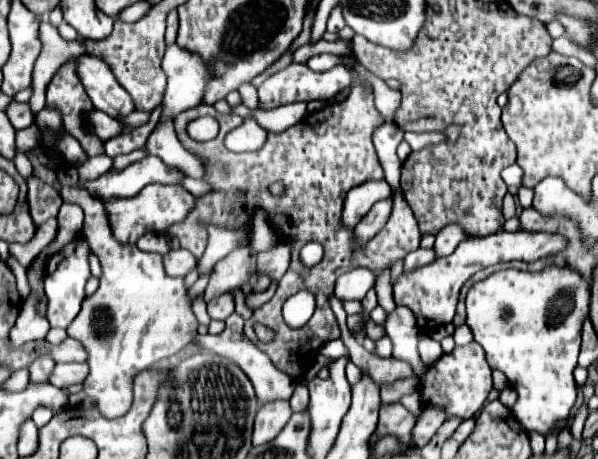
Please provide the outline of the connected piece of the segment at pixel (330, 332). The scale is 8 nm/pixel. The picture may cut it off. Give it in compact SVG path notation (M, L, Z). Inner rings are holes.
M363 78L363 84L357 80L351 82L351 92L347 100L337 104L327 104L325 108L307 114L299 124L283 132L269 132L265 146L257 152L235 154L223 146L225 134L237 126L235 114L219 114L213 106L199 104L197 108L185 110L175 116L179 142L185 146L185 150L189 150L193 156L201 160L205 168L203 180L211 186L211 192L199 196L195 202L195 208L187 214L187 218L181 224L173 224L171 228L167 228L165 234L175 236L181 248L189 250L195 258L201 258L209 238L207 232L203 230L205 226L199 226L201 220L205 220L205 224L213 224L227 230L251 232L251 214L255 214L257 210L265 212L269 224L285 240L293 244L293 252L291 252L289 274L285 274L285 278L279 282L275 296L267 304L257 308L253 316L245 322L245 336L255 346L259 346L259 350L265 352L281 372L289 374L295 380L303 378L303 374L307 372L307 364L313 362L315 358L315 348L319 352L325 342L339 338L339 326L329 306L329 298L335 292L337 278L359 266L369 268L379 276L379 272L383 272L385 268L391 268L397 260L403 260L409 252L419 248L421 234L417 228L417 220L411 206L405 202L403 193L400 193L400 197L392 197L391 215L383 230L375 234L371 240L367 240L365 244L361 244L361 248L359 244L353 244L353 230L341 222L341 212L343 212L347 192L365 180L383 178L383 168L379 166L379 160L371 142L373 132L383 122L385 118L375 108L373 86L365 78ZM207 114L217 118L217 122L221 124L221 130L215 140L201 144L187 136L185 126L189 120L197 116L207 116ZM221 162L229 164L229 170L231 170L231 172L225 172L225 178L217 176L215 172L215 166ZM275 180L283 180L287 186L285 196L281 198L271 196L267 190L267 184ZM307 240L317 240L325 248L323 260L313 268L305 268L299 264L299 250ZM301 288L317 290L317 310L303 328L289 328L281 316L281 308L285 300L291 294L299 292ZM257 322L273 328L277 338L271 340L269 344L257 342L253 332L253 326Z

